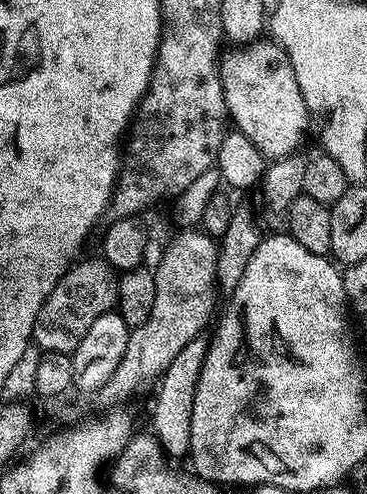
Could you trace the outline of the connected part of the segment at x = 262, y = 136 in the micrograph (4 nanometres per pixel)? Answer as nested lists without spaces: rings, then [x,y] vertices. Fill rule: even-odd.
[[[256,39],[240,44],[238,47],[231,47],[227,53],[220,56],[219,78],[227,104],[227,115],[230,124],[236,130],[249,135],[249,140],[257,146],[268,159],[290,157],[296,152],[295,149],[303,141],[303,132],[307,129],[307,104],[301,95],[301,87],[297,87],[297,75],[293,75],[293,63],[289,63],[289,55],[279,46],[274,39]]]

